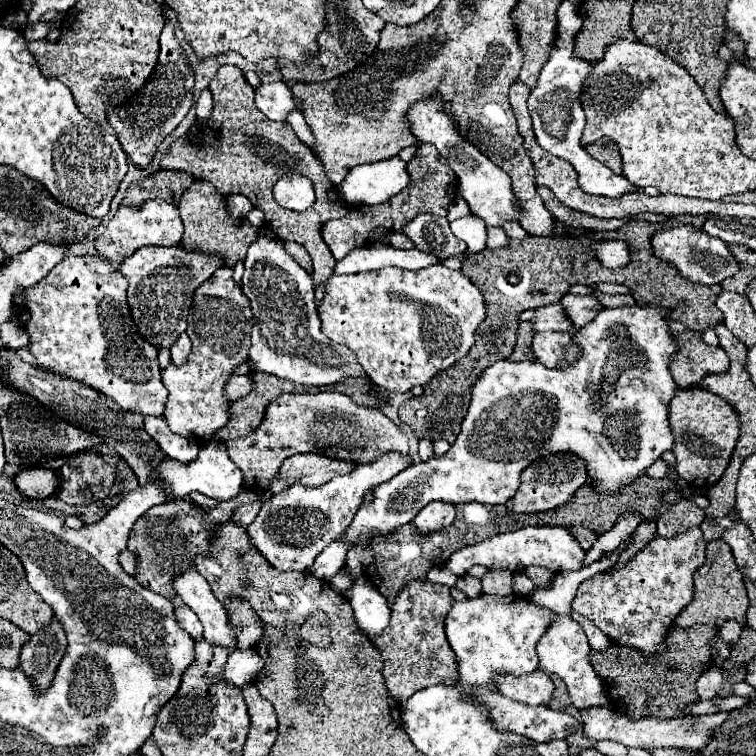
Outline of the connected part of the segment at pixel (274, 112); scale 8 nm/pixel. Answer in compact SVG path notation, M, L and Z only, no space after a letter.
M284 81L266 83L256 89L256 107L272 121L286 121L286 115L296 107L294 95Z

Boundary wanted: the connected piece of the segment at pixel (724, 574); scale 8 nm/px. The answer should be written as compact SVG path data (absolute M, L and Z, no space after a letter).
M716 539L708 543L706 549L708 557L704 561L704 565L696 571L694 575L694 597L690 601L690 605L686 605L686 609L682 609L682 613L674 619L676 627L692 627L692 625L714 625L716 629L720 629L726 621L734 619L740 625L746 625L746 609L748 609L748 597L746 597L746 589L744 589L744 579L742 573L738 571L736 563L734 563L734 555L730 551L730 545L724 539Z

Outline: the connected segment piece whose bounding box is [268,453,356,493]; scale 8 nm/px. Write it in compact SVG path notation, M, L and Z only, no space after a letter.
M318 453L292 455L290 459L286 459L282 463L278 477L274 481L270 481L268 491L280 493L294 481L300 481L306 487L318 487L336 475L350 473L354 467L356 467L354 463L336 461L336 459L324 457L324 455L318 455Z

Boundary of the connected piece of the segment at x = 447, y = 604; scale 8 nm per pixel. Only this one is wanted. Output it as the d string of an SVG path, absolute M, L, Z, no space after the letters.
M410 581L406 587L408 589L398 595L392 607L390 625L380 637L372 639L374 647L384 657L388 693L398 701L406 701L416 691L430 685L454 685L458 681L458 663L444 635L444 617L452 607L450 589L428 581Z

